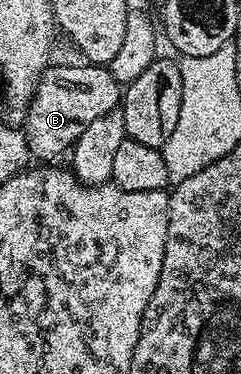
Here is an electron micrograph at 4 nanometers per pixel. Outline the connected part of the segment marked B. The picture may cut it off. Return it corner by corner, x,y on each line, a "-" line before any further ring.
87,62
49,66
36,83
36,92
22,125
29,157
36,162
56,162
102,114
117,111
122,99
122,88
104,66

